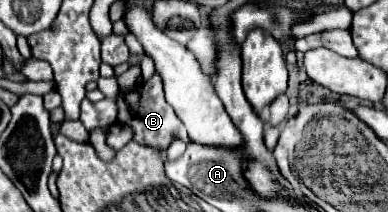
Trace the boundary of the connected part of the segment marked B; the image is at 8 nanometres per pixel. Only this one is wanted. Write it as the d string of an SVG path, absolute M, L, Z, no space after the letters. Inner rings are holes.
M155 73L147 83L143 83L137 91L133 91L133 93L121 93L117 105L119 105L119 123L121 123L121 119L125 119L125 123L131 125L137 143L141 143L141 145L151 145L151 147L157 145L159 149L167 149L169 143L171 143L175 137L179 137L179 139L183 139L185 143L189 143L189 137L187 137L187 133L185 133L185 127L183 127L181 119L175 115L173 107L171 107L171 105L165 101L165 97L163 97L161 77L159 77L157 73ZM125 107L131 109L131 115L129 115L129 117L127 117L125 113L121 115L121 109L125 109Z

